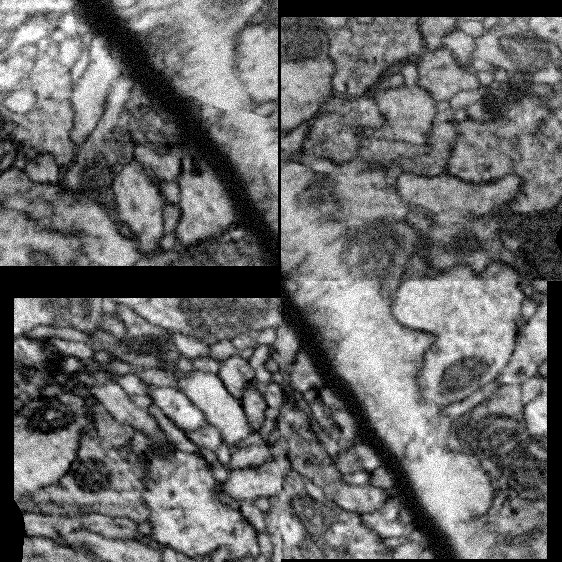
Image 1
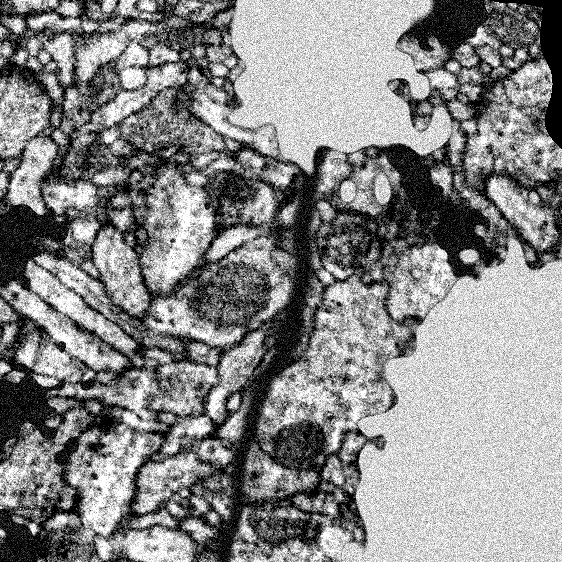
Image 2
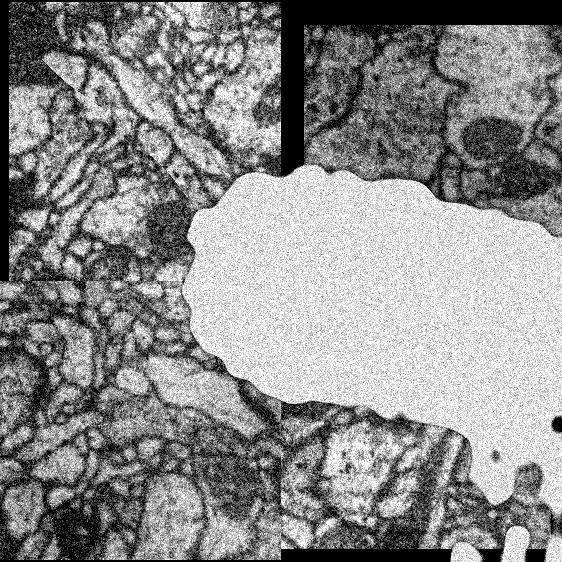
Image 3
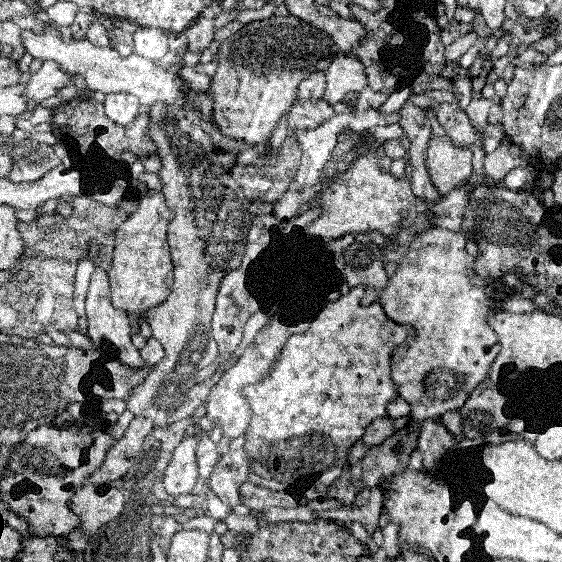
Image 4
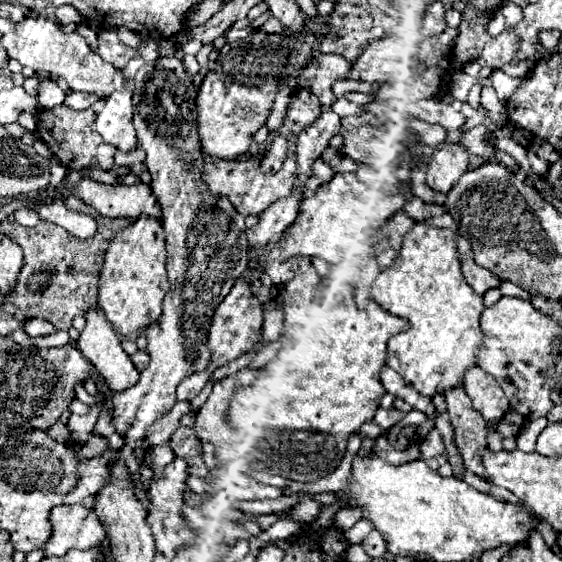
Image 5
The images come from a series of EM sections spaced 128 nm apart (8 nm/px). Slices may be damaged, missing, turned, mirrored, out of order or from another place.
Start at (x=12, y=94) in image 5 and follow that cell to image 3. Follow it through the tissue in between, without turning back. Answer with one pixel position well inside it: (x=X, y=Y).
(x=78, y=366)

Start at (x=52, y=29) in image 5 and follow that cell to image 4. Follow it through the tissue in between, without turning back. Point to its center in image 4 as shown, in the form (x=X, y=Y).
(x=104, y=70)

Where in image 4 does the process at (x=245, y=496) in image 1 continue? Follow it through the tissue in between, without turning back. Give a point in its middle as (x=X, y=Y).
(x=96, y=505)

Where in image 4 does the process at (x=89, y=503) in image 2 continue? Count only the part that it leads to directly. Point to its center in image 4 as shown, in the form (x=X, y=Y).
(x=47, y=469)

